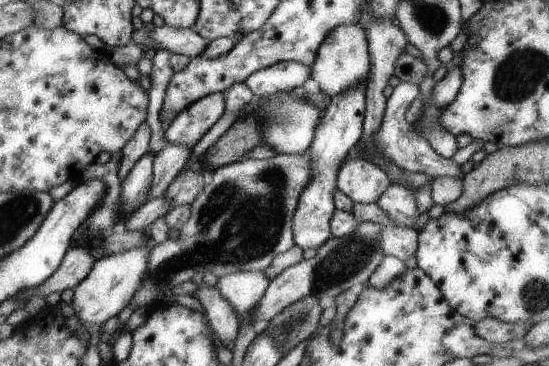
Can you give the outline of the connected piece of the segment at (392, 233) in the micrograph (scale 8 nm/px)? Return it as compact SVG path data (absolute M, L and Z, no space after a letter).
M394 225L381 228L378 240L384 255L403 261L414 256L417 249L417 232L413 228L395 227Z

